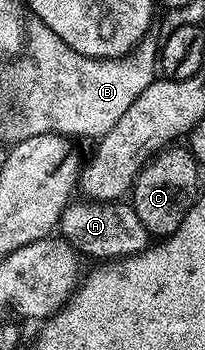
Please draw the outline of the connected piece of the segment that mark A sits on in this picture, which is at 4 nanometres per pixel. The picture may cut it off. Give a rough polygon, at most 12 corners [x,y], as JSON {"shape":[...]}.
{"shape":[[72,201],[58,231],[94,260],[149,244],[130,203]]}

